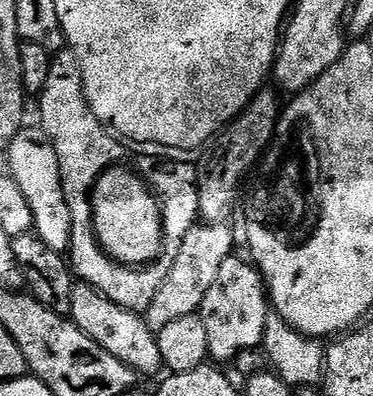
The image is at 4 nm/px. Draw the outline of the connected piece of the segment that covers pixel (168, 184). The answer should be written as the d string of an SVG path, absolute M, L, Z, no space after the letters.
M64 49L52 58L49 78L45 80L43 94L38 96L39 119L41 128L48 135L56 149L57 161L60 162L60 183L64 191L64 199L69 207L69 216L72 222L69 230L69 249L66 254L74 278L79 283L87 283L93 289L97 289L99 295L105 296L114 303L121 305L125 309L144 314L151 301L155 298L158 290L161 289L162 282L170 272L172 256L178 253L179 243L185 237L189 229L197 224L199 219L199 168L191 165L191 168L178 167L175 163L155 163L148 171L145 171L146 178L153 188L163 212L163 254L154 263L145 267L124 267L108 257L103 252L103 247L99 244L99 239L95 235L95 216L91 213L91 192L95 190L95 183L108 171L116 166L119 155L120 140L108 128L104 127L101 120L92 112L91 106L87 103L87 98L83 92L83 78L81 69L74 51Z

